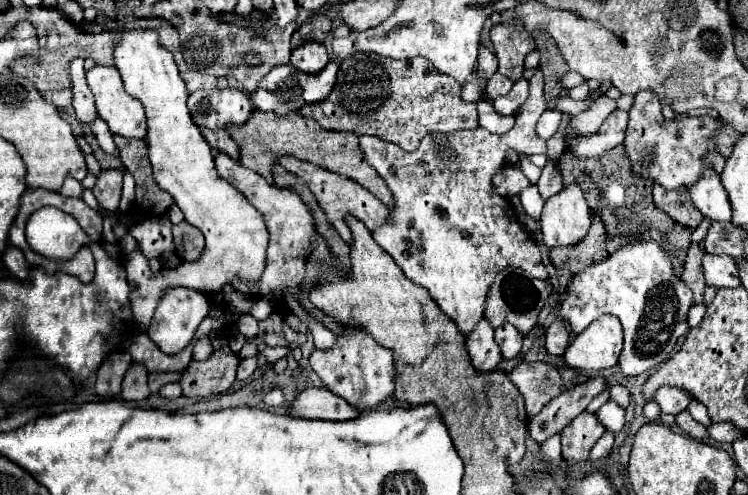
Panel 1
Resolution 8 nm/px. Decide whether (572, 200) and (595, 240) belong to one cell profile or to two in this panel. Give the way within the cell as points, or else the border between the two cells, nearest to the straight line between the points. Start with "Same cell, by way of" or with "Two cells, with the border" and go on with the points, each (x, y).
Two cells, with the border (552, 248), (577, 245), (578, 243), (580, 243), (581, 240), (584, 240), (584, 237), (588, 234), (588, 231), (590, 230), (592, 224), (591, 216)

